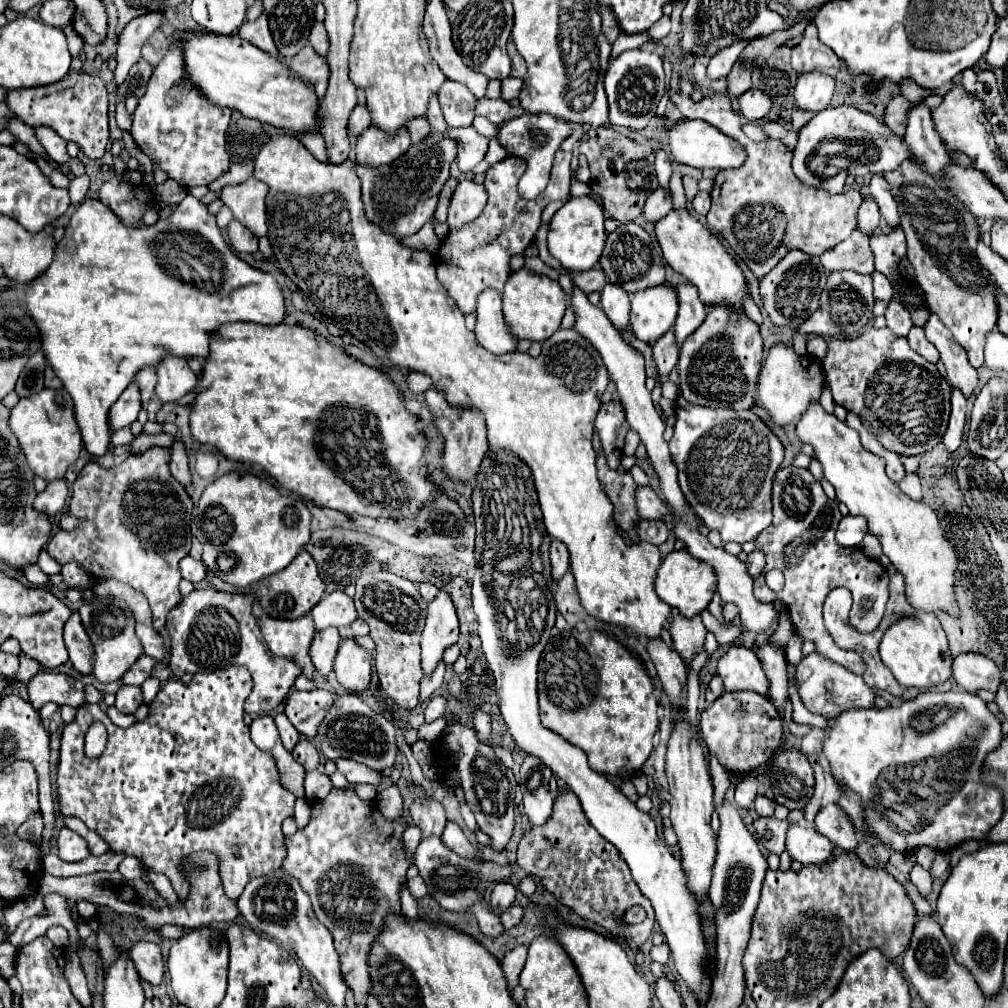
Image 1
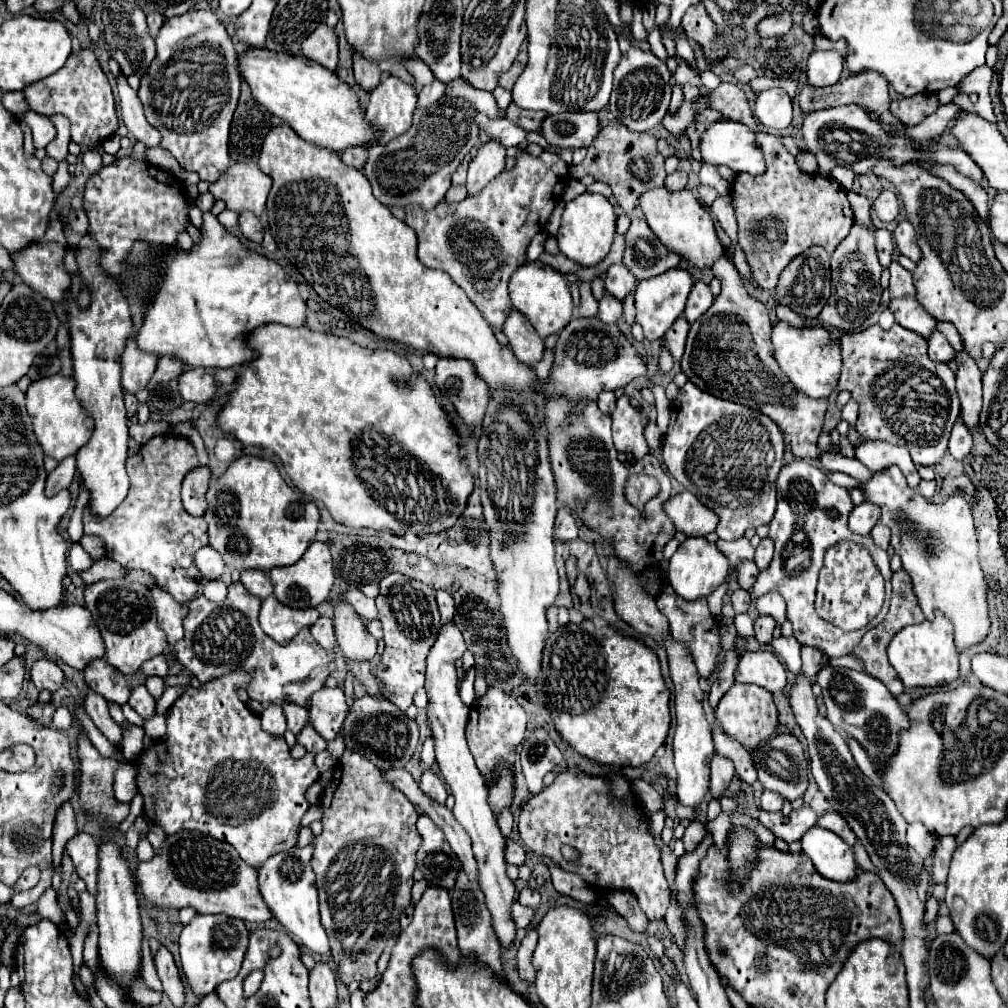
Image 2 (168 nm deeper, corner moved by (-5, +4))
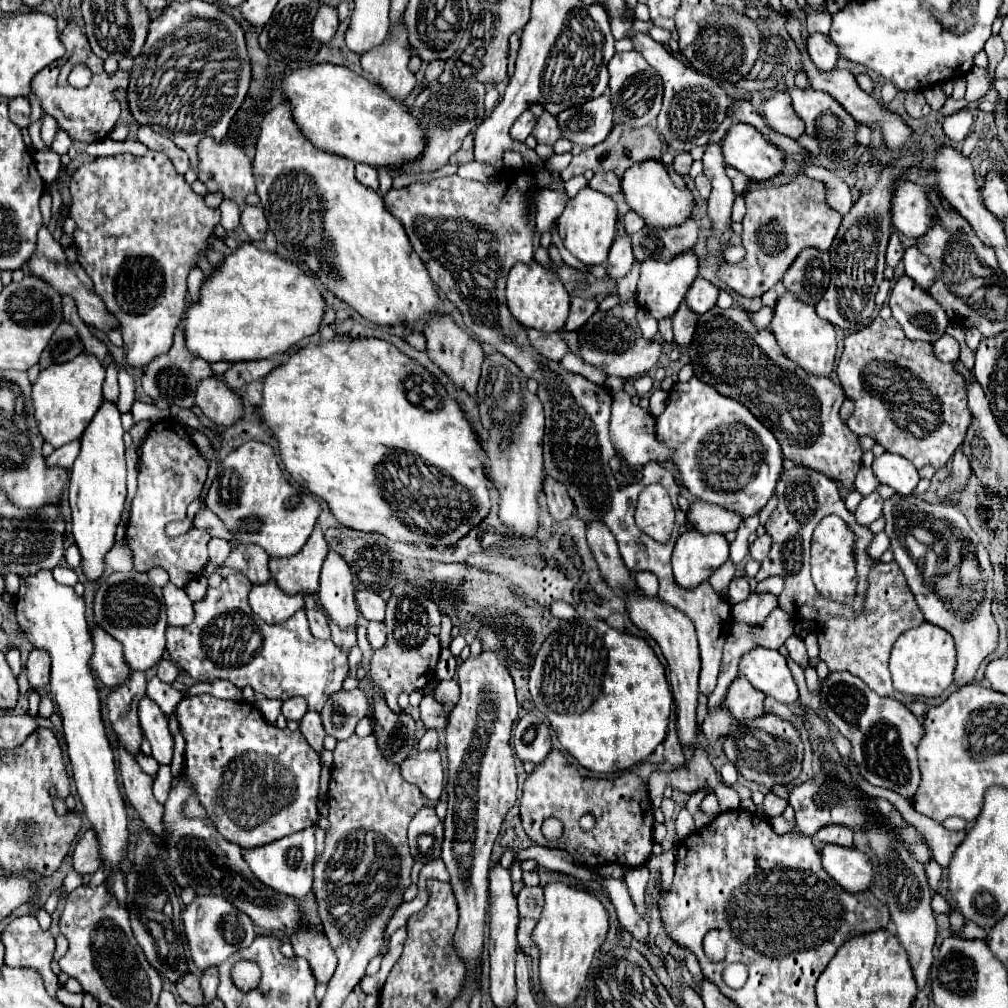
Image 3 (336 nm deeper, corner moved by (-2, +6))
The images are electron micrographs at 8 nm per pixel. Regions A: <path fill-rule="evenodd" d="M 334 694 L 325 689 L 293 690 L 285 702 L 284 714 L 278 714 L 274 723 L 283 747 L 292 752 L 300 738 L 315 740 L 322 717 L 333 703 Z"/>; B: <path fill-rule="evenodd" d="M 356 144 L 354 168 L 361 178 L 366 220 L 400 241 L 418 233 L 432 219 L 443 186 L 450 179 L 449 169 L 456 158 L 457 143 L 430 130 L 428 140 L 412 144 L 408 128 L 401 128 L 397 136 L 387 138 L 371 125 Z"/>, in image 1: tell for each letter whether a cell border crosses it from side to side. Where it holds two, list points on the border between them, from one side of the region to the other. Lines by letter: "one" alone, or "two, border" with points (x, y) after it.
A: two, border (283, 714), (292, 725), (301, 736)
B: two, border (412, 144), (402, 156), (399, 156), (392, 163), (384, 163), (380, 167), (356, 164)

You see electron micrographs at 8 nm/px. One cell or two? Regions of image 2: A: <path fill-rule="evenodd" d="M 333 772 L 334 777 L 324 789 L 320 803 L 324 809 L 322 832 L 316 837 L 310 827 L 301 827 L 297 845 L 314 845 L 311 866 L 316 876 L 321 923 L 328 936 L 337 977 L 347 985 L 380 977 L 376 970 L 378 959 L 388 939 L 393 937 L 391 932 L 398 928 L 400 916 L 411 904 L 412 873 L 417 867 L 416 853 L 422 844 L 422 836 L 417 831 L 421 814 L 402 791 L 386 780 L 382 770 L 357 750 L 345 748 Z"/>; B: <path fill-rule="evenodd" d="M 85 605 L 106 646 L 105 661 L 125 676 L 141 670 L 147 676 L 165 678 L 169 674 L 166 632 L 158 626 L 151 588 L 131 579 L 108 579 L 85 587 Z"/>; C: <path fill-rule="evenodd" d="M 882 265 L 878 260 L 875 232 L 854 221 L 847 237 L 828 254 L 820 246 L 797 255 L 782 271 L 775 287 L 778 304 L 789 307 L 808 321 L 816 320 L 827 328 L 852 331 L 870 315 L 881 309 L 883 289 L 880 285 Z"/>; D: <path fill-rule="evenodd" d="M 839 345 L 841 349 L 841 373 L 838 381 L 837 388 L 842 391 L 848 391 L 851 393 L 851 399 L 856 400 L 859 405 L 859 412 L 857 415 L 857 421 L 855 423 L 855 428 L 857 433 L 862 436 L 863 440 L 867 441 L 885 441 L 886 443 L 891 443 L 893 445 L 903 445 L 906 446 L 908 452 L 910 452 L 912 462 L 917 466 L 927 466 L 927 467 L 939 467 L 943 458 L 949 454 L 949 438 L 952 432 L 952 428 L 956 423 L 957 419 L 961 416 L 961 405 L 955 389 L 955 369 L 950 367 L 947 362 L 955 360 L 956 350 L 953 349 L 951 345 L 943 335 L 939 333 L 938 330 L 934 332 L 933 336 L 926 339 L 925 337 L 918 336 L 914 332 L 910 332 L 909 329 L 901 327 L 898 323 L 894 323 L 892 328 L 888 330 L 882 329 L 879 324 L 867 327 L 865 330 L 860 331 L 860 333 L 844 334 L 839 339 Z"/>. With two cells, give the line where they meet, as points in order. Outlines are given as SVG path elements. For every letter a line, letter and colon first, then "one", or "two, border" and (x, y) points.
A: one
B: two, border (165, 655), (157, 654), (152, 656), (140, 667), (141, 669)
C: two, border (831, 254), (830, 281), (832, 290), (827, 301), (817, 314), (816, 319)
D: two, border (927, 339), (928, 356), (932, 360), (946, 363)

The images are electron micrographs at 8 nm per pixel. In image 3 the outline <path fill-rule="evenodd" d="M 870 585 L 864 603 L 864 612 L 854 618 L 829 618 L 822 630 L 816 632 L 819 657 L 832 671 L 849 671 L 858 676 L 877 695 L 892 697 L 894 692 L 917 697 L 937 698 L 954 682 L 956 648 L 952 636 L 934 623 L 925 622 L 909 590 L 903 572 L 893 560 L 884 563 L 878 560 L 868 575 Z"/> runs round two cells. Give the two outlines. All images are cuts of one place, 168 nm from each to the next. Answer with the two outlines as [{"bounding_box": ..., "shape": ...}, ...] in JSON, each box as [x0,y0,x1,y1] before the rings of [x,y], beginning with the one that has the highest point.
[{"bounding_box":[816,560,925,697],"shape":[[[878,560],[868,576],[870,585],[864,612],[852,619],[829,618],[822,630],[816,632],[820,649],[817,659],[826,663],[830,672],[849,671],[860,677],[877,695],[892,697],[896,690],[893,688],[888,661],[893,645],[899,635],[907,629],[919,627],[925,619],[903,572],[894,560],[891,563]]]},{"bounding_box":[888,623,956,698],"shape":[[[934,623],[907,629],[895,641],[888,661],[893,688],[900,694],[937,698],[954,682],[956,648],[952,636]]]}]

